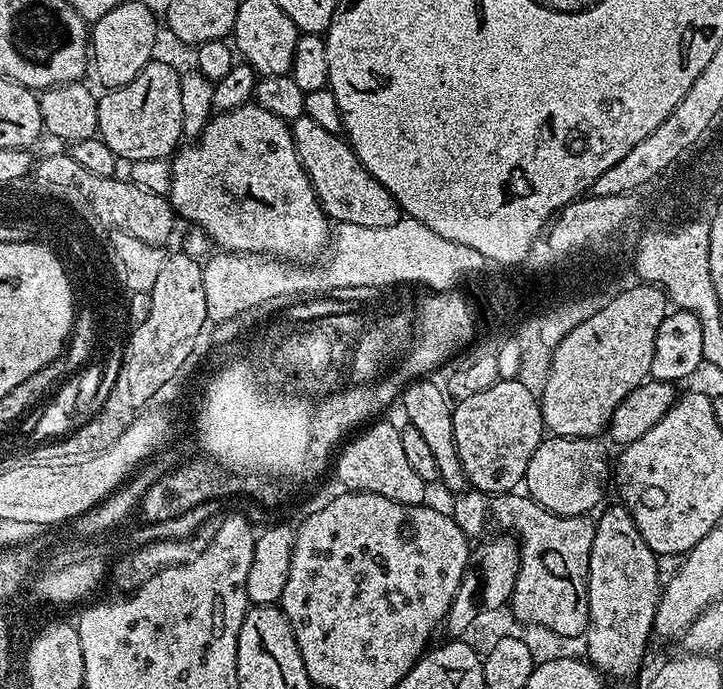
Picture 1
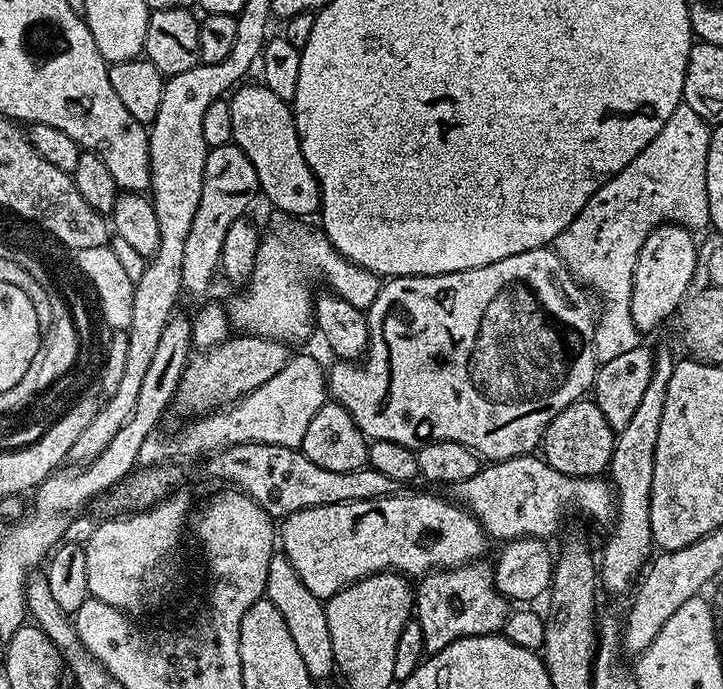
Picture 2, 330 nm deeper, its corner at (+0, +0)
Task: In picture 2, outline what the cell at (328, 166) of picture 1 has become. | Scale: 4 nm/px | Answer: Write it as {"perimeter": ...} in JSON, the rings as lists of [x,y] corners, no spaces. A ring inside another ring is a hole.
{"perimeter":[[[245,83],[231,93],[232,143],[254,164],[260,192],[288,218],[312,218],[320,211],[320,187],[302,154],[291,103],[265,88],[263,83]],[[245,87],[245,88],[244,88]],[[233,95],[233,96],[232,96]],[[312,216],[312,217],[308,217]]]}

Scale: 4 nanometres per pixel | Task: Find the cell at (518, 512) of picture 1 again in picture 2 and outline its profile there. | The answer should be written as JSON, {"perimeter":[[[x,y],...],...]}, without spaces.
{"perimeter":[[[484,562],[429,572],[414,588],[414,618],[422,626],[422,642],[425,653],[428,654],[440,652],[448,644],[467,636],[491,636],[499,633],[504,627],[509,611],[509,601],[496,589],[493,569],[489,565],[487,568]]]}

